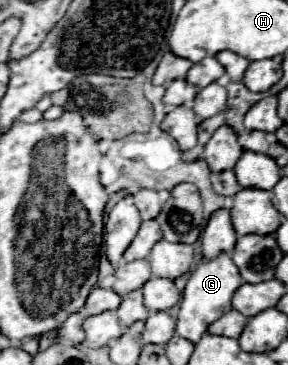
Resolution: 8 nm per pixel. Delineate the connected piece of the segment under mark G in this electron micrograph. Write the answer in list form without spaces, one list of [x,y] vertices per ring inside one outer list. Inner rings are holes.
[[[222,252],[218,258],[214,260],[208,260],[208,262],[202,262],[188,278],[188,284],[182,292],[182,302],[180,302],[180,312],[178,312],[178,318],[176,318],[176,334],[198,344],[200,342],[200,336],[208,330],[208,326],[218,320],[224,312],[228,312],[232,306],[230,306],[230,300],[234,296],[234,292],[242,286],[242,276],[238,274],[238,268],[234,266],[232,258]]]

